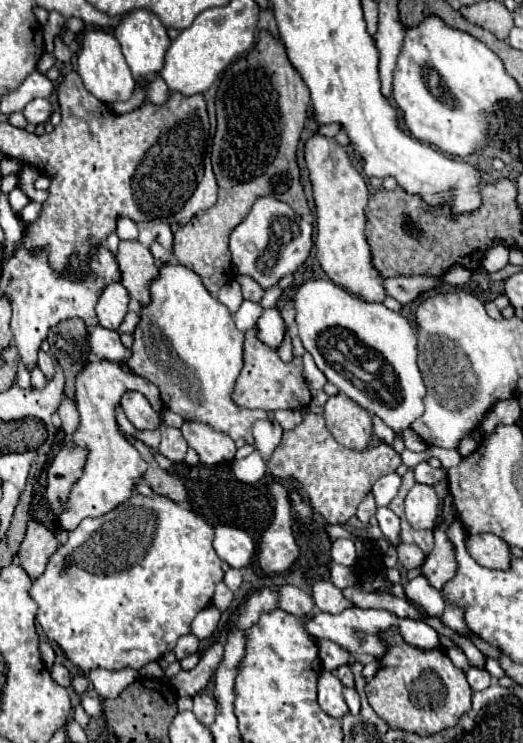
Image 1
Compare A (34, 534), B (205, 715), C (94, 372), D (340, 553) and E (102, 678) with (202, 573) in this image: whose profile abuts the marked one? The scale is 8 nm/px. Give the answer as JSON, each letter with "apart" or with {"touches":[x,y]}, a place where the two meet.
{"A":{"touches":[46,563]},"B":"apart","C":{"touches":[101,514]},"D":"apart","E":{"touches":[113,670]}}

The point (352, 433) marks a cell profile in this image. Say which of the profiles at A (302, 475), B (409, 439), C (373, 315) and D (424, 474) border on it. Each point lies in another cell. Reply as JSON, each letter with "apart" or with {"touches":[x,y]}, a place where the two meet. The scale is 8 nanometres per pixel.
{"A":{"touches":[337,440]},"B":"apart","C":{"touches":[355,403]},"D":"apart"}

